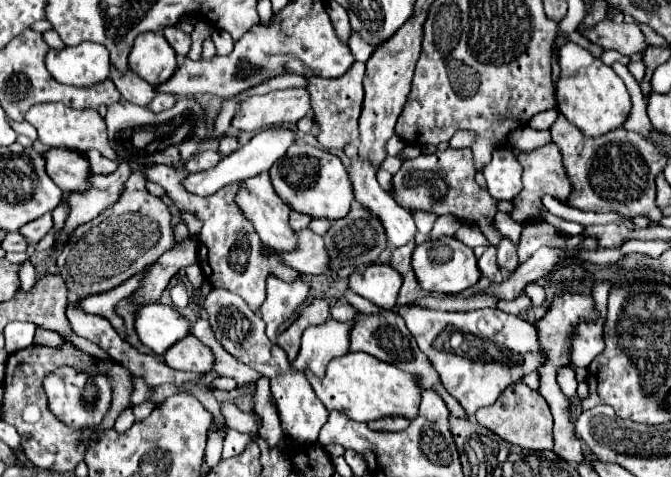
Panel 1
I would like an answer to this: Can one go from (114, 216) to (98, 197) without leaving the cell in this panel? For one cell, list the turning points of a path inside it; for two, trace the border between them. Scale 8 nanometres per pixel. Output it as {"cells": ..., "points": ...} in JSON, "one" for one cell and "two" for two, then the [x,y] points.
{"cells":"two","points":[[73,232],[74,228],[88,223],[91,219],[98,217],[103,211],[115,205],[121,198],[126,182],[128,182],[133,171]]}

